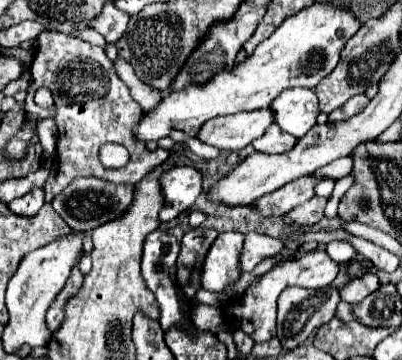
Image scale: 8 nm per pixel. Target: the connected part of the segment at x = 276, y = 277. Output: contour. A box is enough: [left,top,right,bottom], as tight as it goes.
[223,250,339,342]

